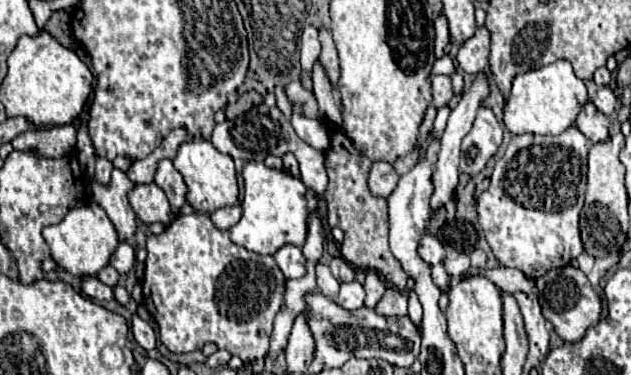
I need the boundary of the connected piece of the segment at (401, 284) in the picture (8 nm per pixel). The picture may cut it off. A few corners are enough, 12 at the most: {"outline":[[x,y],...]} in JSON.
{"outline":[[327,123],[327,223],[341,255],[399,291],[409,275],[389,247],[387,201],[371,161]]}

